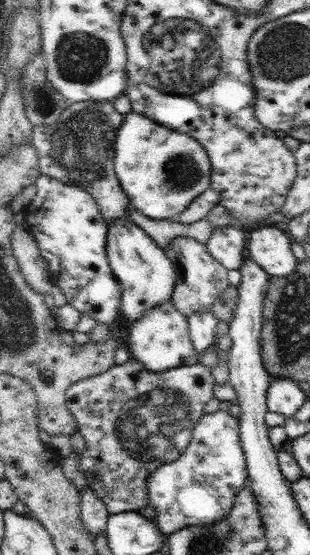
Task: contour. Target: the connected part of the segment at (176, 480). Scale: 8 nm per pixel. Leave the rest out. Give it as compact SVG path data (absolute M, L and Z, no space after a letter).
M224 405L214 413L204 413L199 422L193 427L192 436L185 452L182 452L174 461L159 466L149 474L147 491L149 504L155 509L155 521L159 530L165 536L189 525L205 526L227 516L233 508L236 494L247 484L247 464L241 440L239 440L239 419L231 416Z

